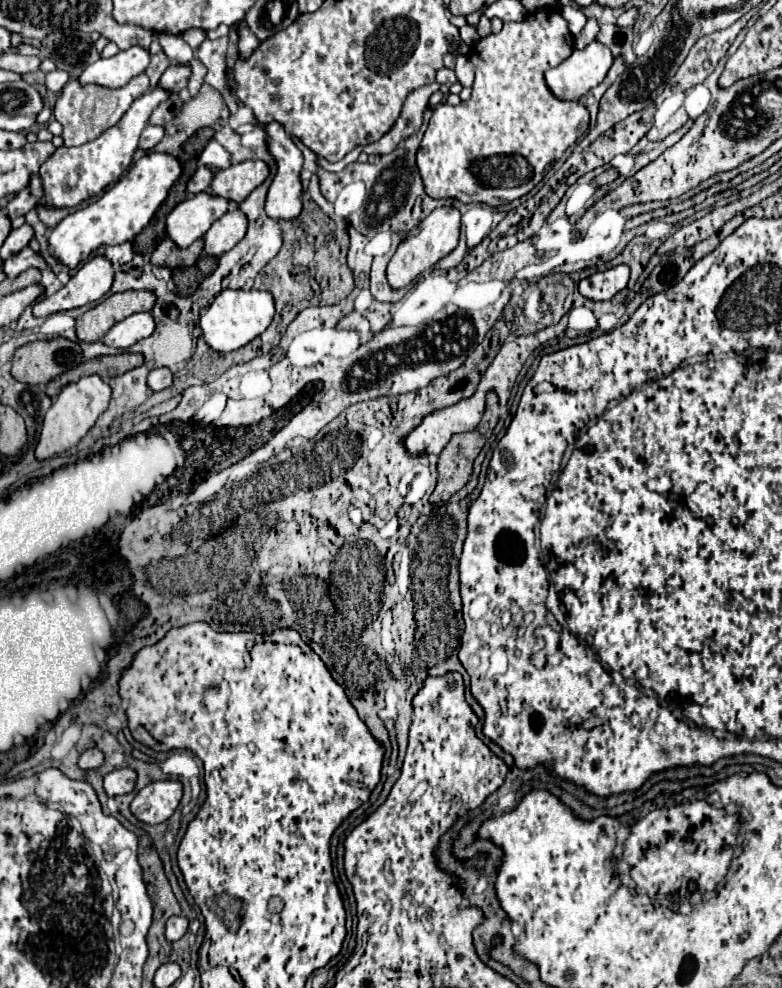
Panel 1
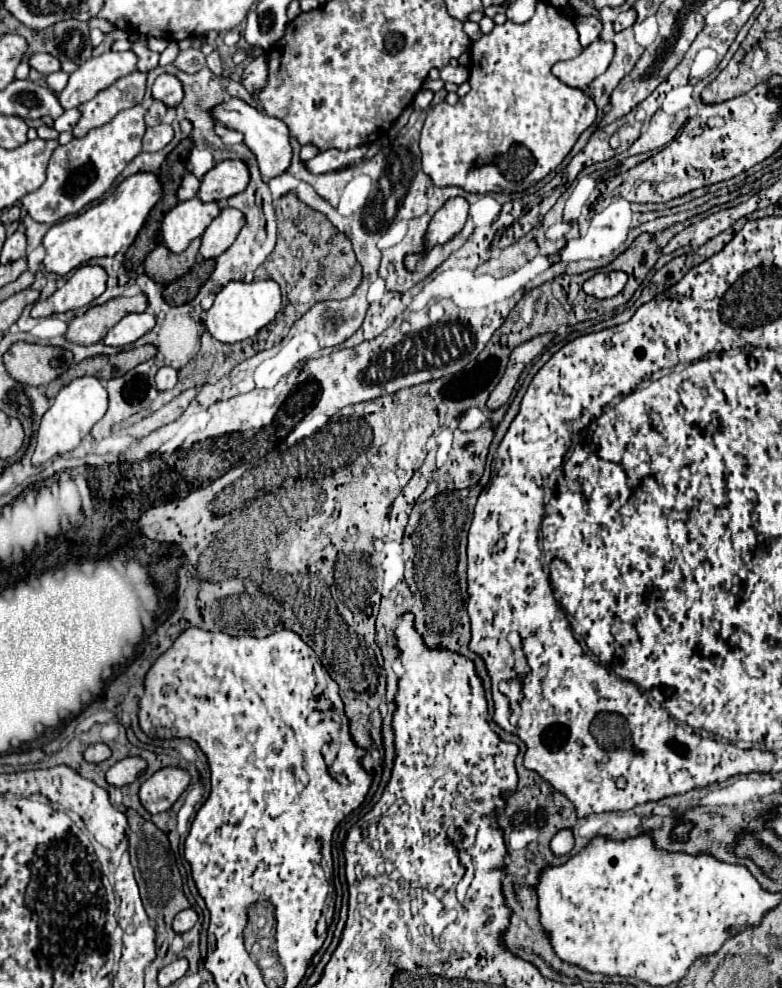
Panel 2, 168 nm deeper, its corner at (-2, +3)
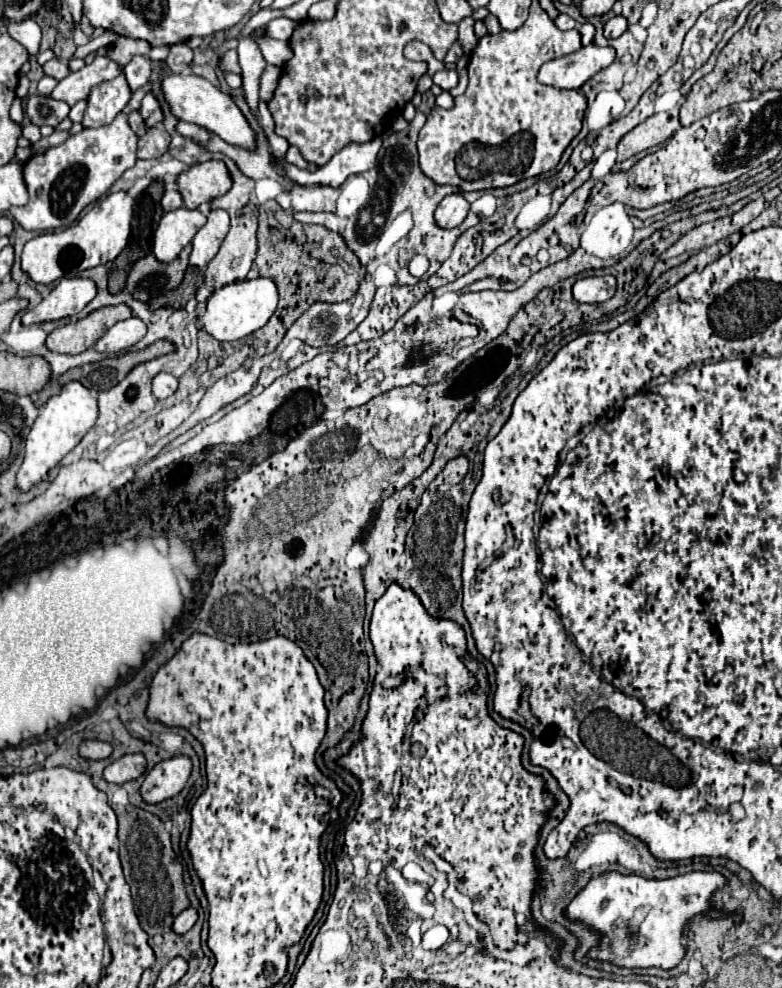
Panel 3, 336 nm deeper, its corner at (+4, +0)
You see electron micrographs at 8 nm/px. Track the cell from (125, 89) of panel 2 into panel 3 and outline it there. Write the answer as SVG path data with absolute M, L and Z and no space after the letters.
M118 74L110 82L98 84L96 88L92 88L88 96L88 108L84 112L82 124L86 128L98 128L110 124L116 118L116 114L124 110L130 98L132 90L128 88L124 74Z

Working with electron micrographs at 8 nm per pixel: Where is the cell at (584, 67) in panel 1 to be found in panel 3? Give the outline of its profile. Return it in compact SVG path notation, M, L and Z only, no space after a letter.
M588 44L572 54L542 64L538 72L538 80L554 88L578 90L596 72L610 66L614 58L616 58L616 50L612 46L600 48L596 44Z

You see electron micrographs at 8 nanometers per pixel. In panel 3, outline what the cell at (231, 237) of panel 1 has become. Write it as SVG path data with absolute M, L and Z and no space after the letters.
M212 210L208 214L206 224L196 232L192 240L192 254L190 254L190 266L204 268L218 252L224 236L230 228L230 216L224 210Z

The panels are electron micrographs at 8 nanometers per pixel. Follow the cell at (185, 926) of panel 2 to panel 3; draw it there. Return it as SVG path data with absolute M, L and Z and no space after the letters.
M186 908L184 912L180 912L174 920L174 932L176 934L186 934L198 920L198 912L196 908Z

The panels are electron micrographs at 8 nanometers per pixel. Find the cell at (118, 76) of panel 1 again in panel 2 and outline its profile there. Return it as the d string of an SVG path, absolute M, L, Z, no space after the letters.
M108 51L100 57L88 59L70 75L66 89L60 93L62 107L72 109L80 103L90 101L98 91L110 87L118 79L136 71L136 63L138 57L134 51Z

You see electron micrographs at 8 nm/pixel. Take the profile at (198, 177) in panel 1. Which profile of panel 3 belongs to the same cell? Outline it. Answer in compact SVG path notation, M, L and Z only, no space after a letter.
M170 190L170 192L166 192L164 196L162 196L162 208L164 208L164 212L170 212L170 210L176 210L176 208L180 208L184 202L182 202L182 196L180 196L180 192L178 190Z

